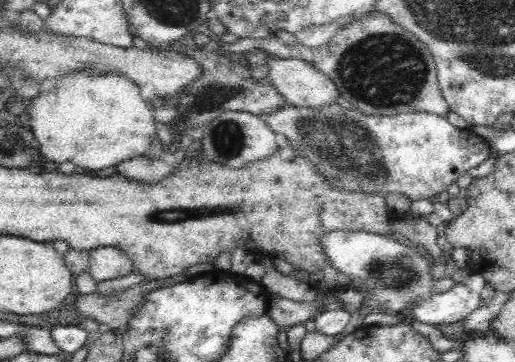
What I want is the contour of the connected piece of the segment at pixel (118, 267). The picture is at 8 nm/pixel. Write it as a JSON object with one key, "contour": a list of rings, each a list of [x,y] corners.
{"contour":[[[104,246],[89,251],[87,271],[97,283],[100,283],[132,273],[133,262],[124,251]]]}

